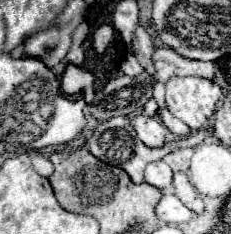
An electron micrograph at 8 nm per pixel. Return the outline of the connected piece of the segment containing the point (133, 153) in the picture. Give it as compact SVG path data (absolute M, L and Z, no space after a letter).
M112 117L112 119L108 119L108 121L102 121L102 123L94 129L94 133L92 133L90 141L88 141L88 151L90 151L94 157L98 157L100 161L124 169L124 171L130 175L130 179L132 179L134 183L142 183L142 181L144 181L144 167L146 167L148 163L160 161L160 159L162 159L164 155L168 155L170 151L180 149L180 147L190 147L190 145L194 145L192 135L186 137L186 139L178 139L178 141L166 143L162 149L150 149L150 147L142 145L142 141L138 141L138 135L134 133L134 127L130 125L130 119L128 119L128 117Z

